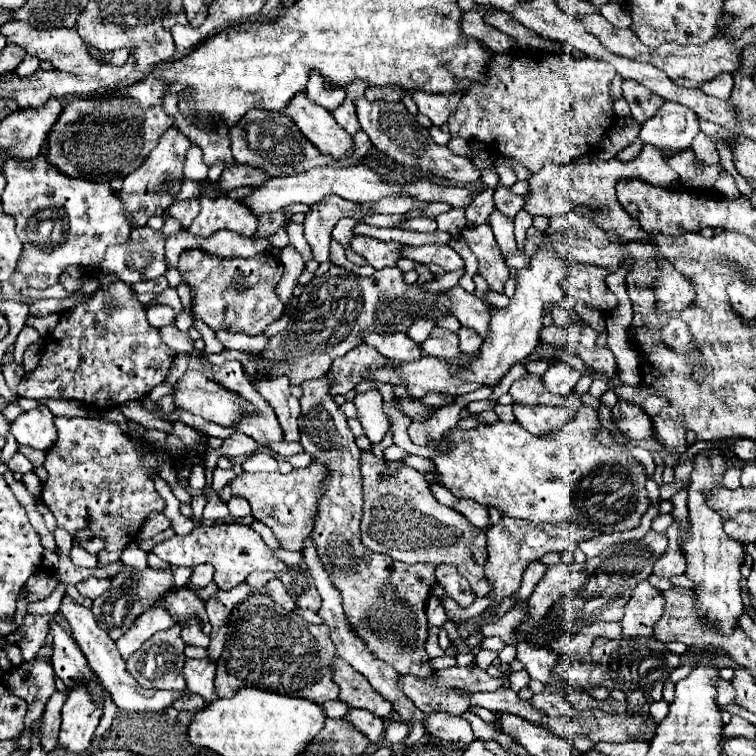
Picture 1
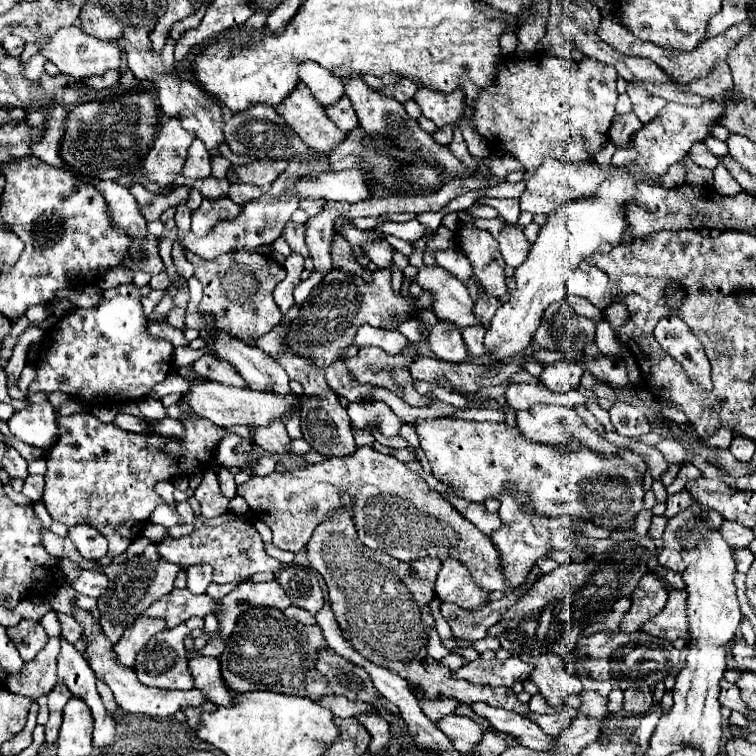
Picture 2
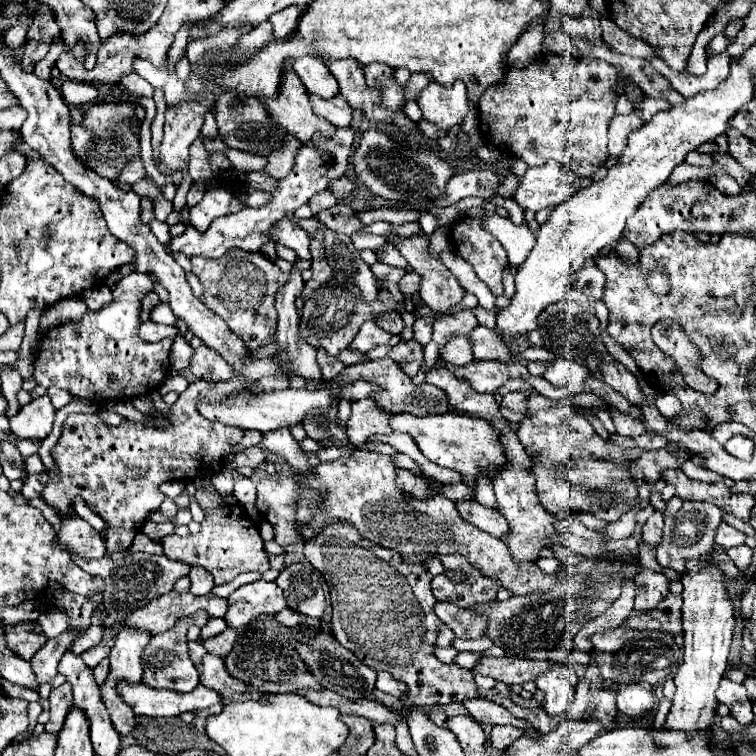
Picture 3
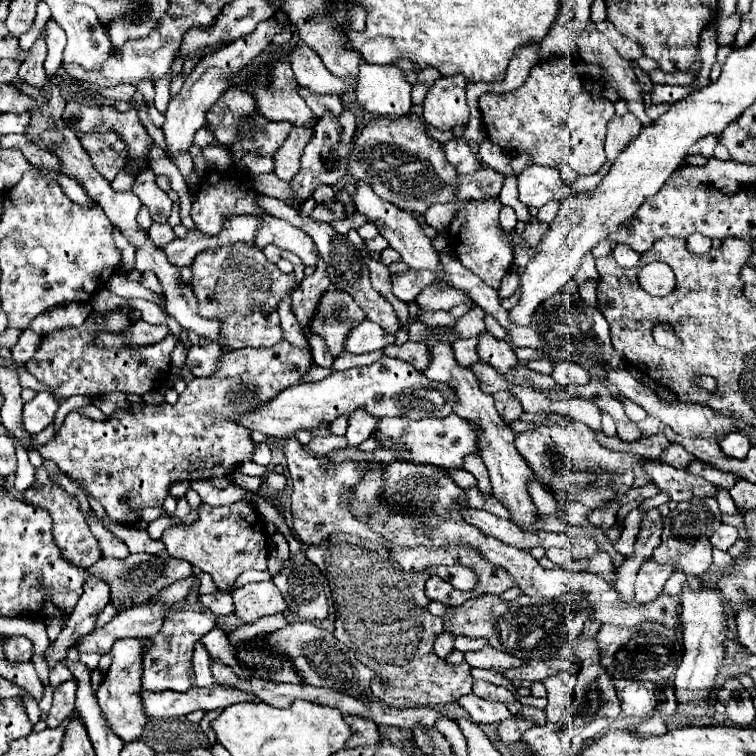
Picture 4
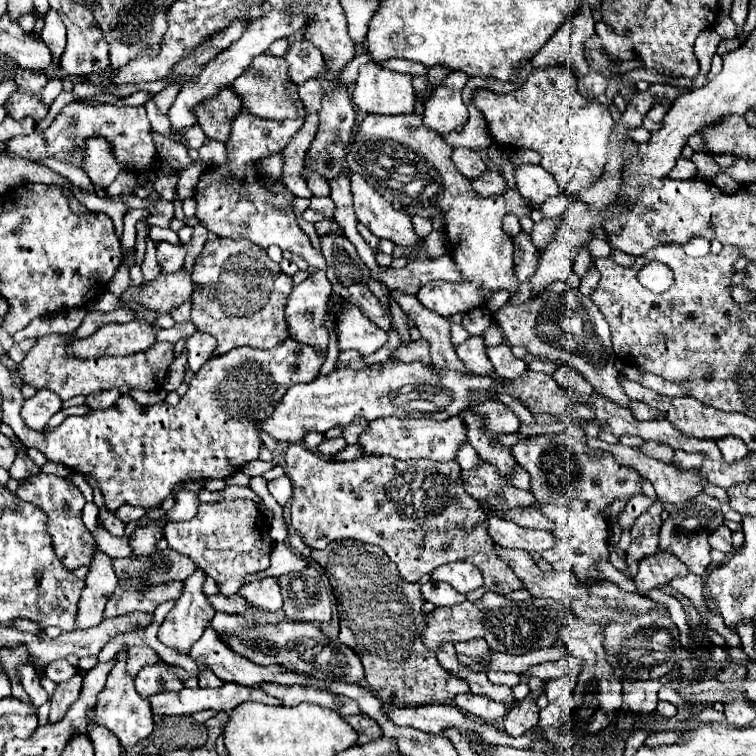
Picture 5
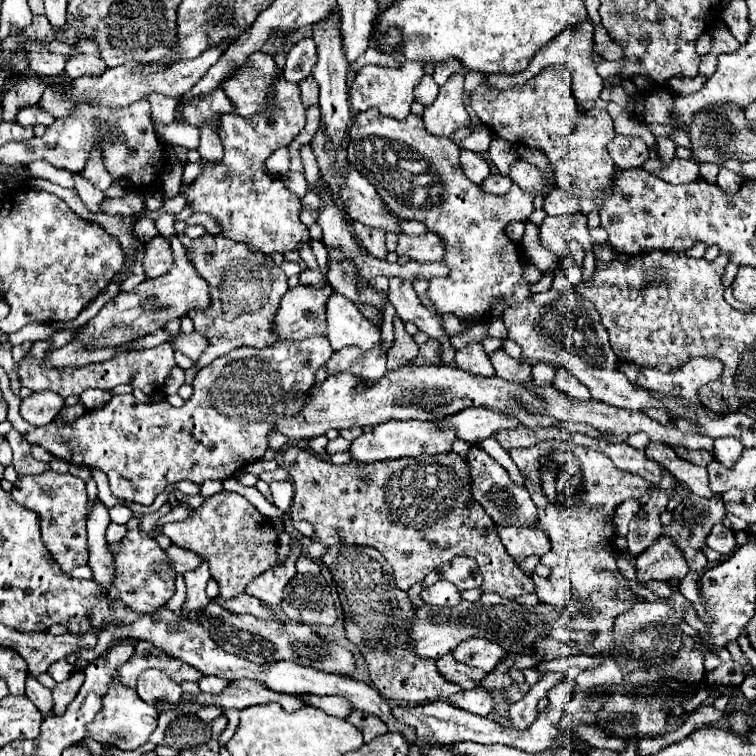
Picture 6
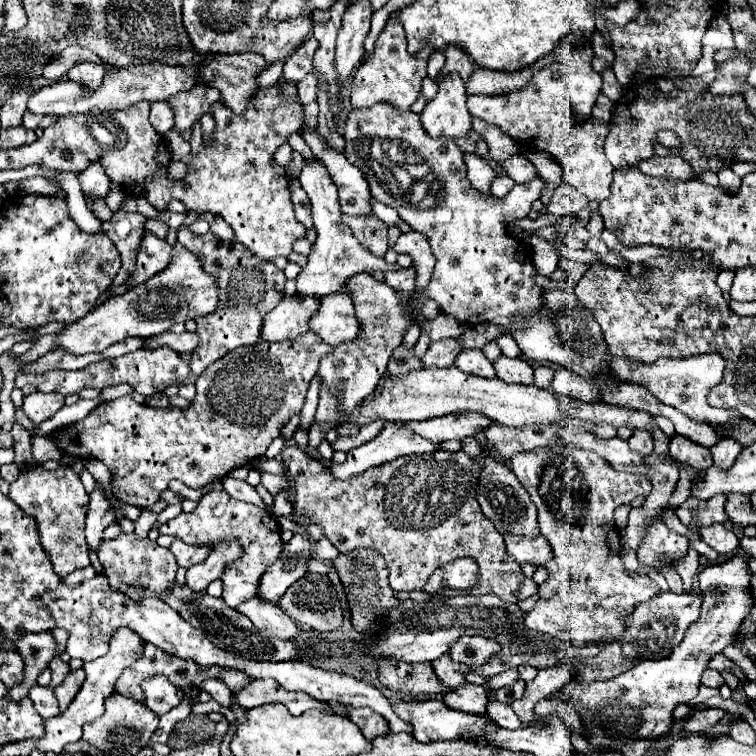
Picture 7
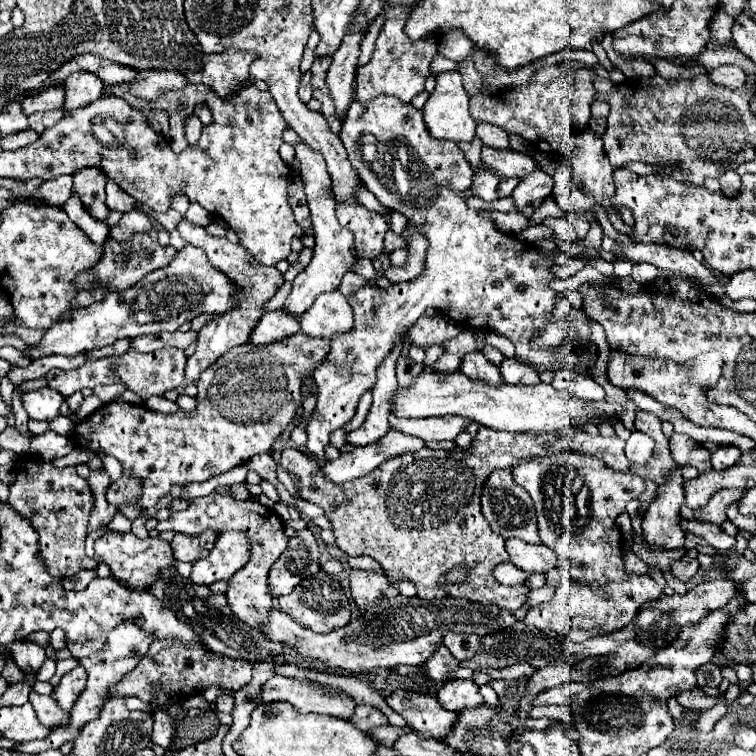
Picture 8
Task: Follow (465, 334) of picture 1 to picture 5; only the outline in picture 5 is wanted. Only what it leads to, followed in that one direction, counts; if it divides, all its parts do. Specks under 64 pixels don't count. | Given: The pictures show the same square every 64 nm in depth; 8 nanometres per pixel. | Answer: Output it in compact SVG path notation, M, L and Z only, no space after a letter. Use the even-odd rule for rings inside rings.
M500 344L500 346L494 346L494 348L488 346L486 352L488 352L490 362L494 364L494 372L496 372L498 378L516 380L516 378L520 378L528 372L528 364L520 358L514 358L508 344Z

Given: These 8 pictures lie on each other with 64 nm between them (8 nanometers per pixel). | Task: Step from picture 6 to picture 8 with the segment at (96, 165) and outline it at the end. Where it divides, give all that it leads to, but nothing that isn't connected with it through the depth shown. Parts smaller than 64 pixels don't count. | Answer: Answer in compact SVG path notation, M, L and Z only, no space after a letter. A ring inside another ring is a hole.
M82 168L72 174L72 194L80 198L86 212L96 220L106 220L110 208L106 206L106 192L104 192L104 174L100 168Z

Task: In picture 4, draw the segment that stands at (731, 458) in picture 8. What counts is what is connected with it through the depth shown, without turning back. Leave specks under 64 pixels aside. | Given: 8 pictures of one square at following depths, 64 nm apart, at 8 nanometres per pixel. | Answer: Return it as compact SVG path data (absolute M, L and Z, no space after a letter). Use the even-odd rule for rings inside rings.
M728 434L724 436L722 440L718 440L722 452L728 456L728 458L744 458L750 450L750 444L748 444L748 438L740 436L740 434Z

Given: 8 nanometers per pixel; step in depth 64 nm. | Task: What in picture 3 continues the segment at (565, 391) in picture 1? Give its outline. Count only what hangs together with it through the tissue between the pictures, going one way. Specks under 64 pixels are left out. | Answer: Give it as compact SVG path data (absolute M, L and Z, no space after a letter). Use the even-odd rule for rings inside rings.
M556 360L544 372L544 378L554 386L570 386L570 384L584 384L590 370L574 360Z

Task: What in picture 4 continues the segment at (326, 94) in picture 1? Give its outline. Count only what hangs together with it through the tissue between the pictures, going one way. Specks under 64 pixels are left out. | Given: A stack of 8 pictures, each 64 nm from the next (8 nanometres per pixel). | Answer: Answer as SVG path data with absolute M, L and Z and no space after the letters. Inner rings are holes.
M306 44L296 46L290 52L288 60L292 64L298 84L310 88L312 92L342 96L344 90L348 88L348 84L352 82L350 78L342 80L342 78L330 74L326 66L322 64L320 56Z

